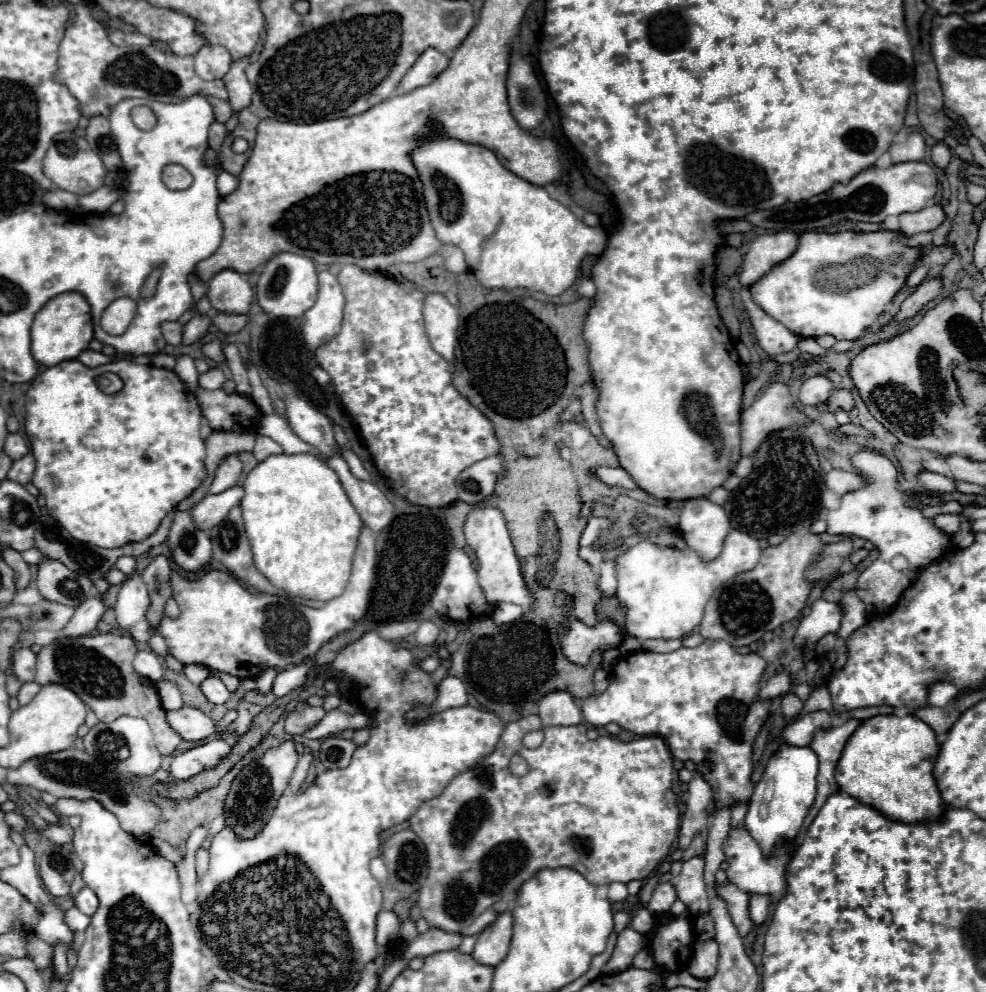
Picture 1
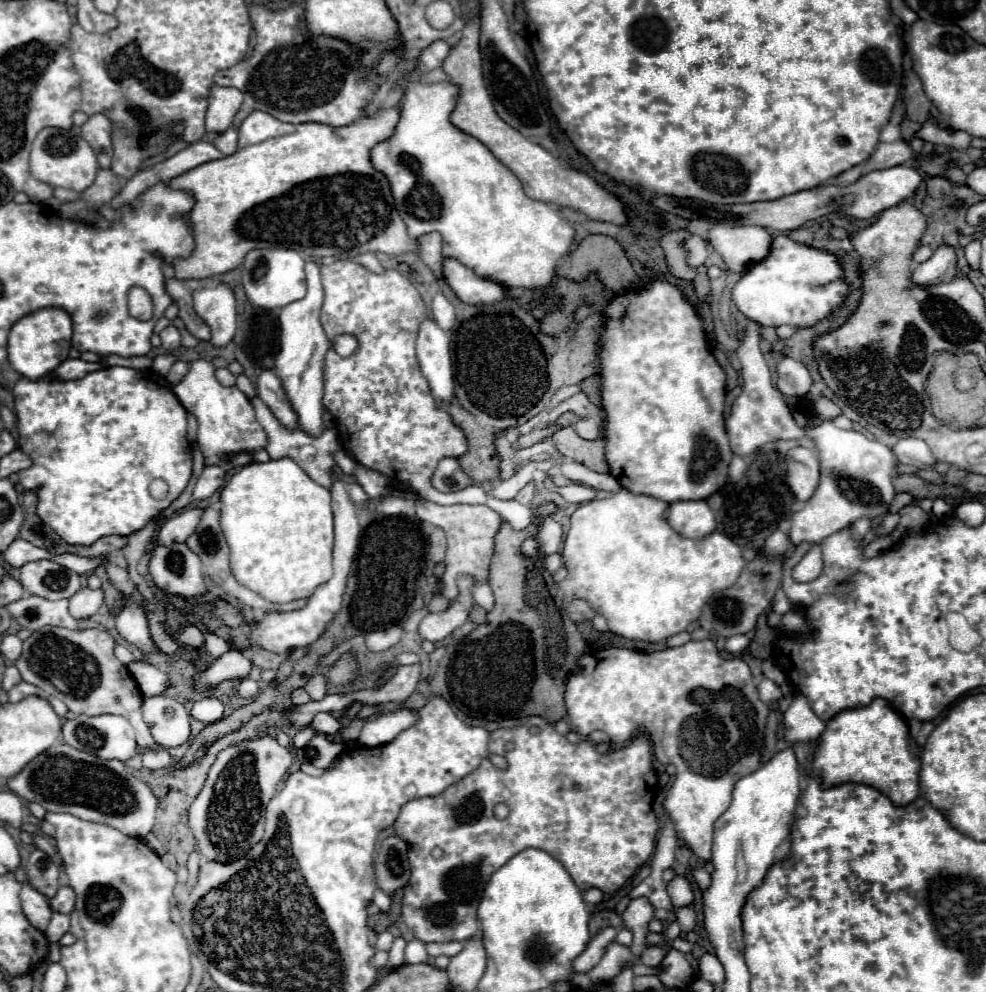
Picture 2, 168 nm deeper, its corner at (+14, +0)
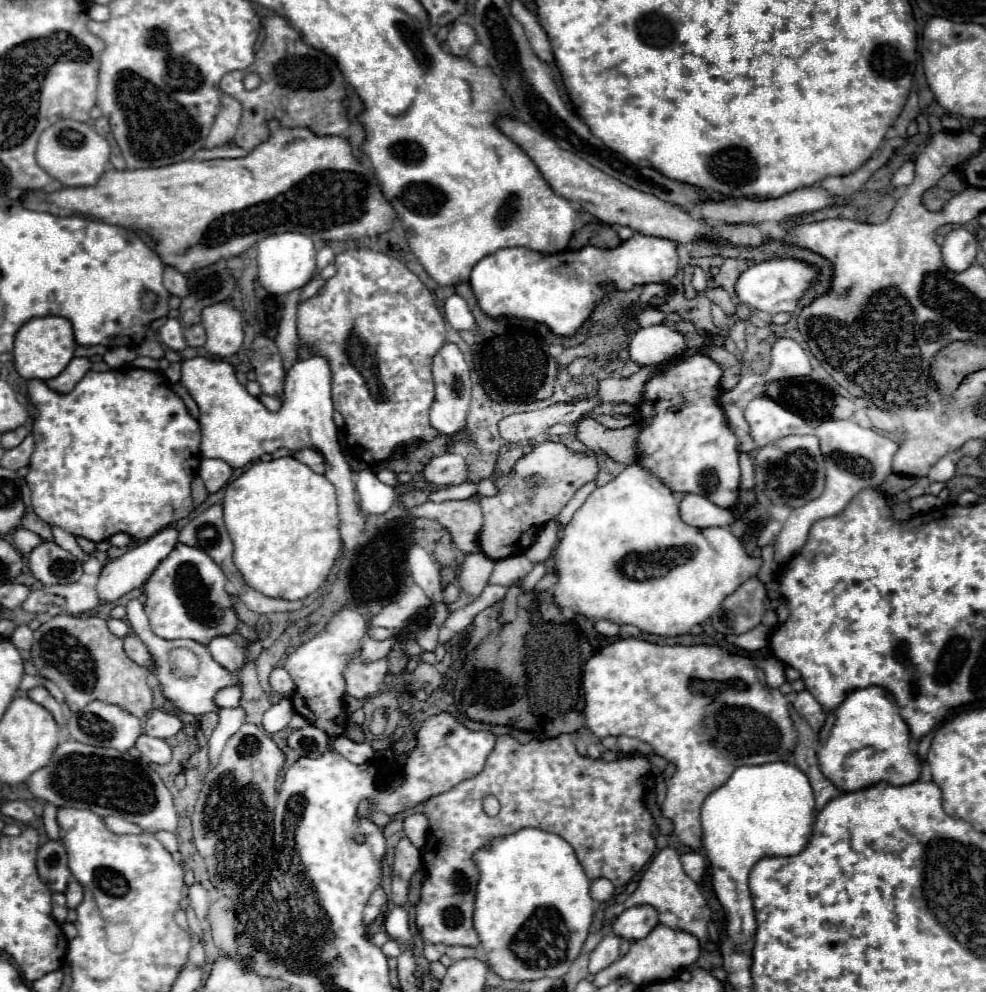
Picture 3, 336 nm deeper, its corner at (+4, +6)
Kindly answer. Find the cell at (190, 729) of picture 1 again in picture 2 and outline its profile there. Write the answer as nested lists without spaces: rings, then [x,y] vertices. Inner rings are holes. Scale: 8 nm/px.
[[[166,695],[146,697],[144,721],[148,723],[154,739],[162,747],[178,747],[190,739],[190,713],[180,701],[174,701]]]

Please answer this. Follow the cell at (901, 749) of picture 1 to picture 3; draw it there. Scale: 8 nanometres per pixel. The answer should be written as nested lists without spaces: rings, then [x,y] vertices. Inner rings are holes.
[[[866,687],[856,689],[846,695],[846,699],[834,711],[834,727],[828,739],[818,745],[818,761],[820,771],[842,791],[860,791],[874,783],[886,781],[892,785],[908,785],[914,783],[920,775],[920,759],[910,751],[910,731],[904,719],[900,717],[900,709],[892,695],[882,687]]]

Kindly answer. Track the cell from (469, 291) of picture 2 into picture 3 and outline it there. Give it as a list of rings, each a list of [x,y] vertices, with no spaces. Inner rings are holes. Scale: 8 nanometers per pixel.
[[[634,233],[632,239],[622,241],[614,249],[602,249],[594,245],[586,245],[578,251],[564,249],[560,253],[536,253],[526,247],[510,247],[500,249],[498,253],[486,255],[482,261],[476,263],[470,275],[470,287],[478,299],[480,309],[494,319],[500,319],[504,315],[516,317],[516,319],[530,319],[538,323],[546,323],[554,335],[572,337],[576,331],[586,323],[586,319],[592,315],[594,307],[604,299],[608,285],[616,287],[618,291],[628,291],[634,285],[646,285],[646,283],[668,283],[678,273],[678,253],[676,243],[660,237],[650,237],[642,233]]]

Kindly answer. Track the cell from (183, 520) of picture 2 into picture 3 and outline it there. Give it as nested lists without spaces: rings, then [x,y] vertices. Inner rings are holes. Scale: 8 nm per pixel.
[[[166,527],[166,529],[158,531],[156,535],[152,535],[150,539],[136,543],[136,545],[134,545],[132,549],[128,549],[122,557],[106,563],[104,569],[102,569],[102,573],[100,573],[100,577],[98,577],[98,583],[96,583],[96,591],[98,591],[98,595],[100,595],[100,601],[102,601],[102,603],[116,601],[116,599],[120,599],[122,595],[130,593],[132,589],[144,585],[144,583],[148,581],[148,577],[152,575],[152,571],[158,567],[158,563],[160,563],[164,557],[168,557],[168,553],[174,549],[176,541],[178,541],[178,531],[172,529],[172,527]]]

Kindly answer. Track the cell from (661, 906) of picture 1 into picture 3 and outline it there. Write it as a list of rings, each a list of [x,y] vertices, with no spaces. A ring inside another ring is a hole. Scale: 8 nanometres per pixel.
[[[640,905],[626,909],[622,915],[618,915],[612,925],[612,933],[634,943],[644,939],[656,925],[658,925],[658,911],[650,905]]]

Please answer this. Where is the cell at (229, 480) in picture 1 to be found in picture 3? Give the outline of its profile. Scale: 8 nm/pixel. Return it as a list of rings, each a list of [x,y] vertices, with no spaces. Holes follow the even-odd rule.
[[[202,459],[198,475],[202,477],[208,493],[216,493],[218,489],[222,489],[230,481],[232,469],[222,459]]]

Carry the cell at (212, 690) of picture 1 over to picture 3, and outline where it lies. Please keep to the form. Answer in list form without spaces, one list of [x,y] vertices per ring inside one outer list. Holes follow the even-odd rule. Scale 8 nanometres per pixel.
[[[128,633],[126,637],[124,637],[124,651],[126,651],[126,655],[132,659],[132,661],[136,661],[138,665],[142,665],[142,667],[152,667],[152,661],[150,661],[150,655],[148,655],[148,649],[146,649],[146,645],[134,635],[134,633]]]

